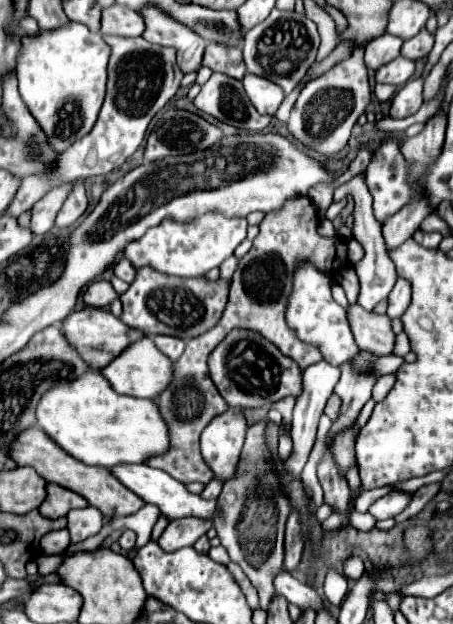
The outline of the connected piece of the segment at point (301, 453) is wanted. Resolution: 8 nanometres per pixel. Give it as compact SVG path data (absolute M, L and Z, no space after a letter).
M319 361L311 367L305 369L303 373L303 393L297 397L295 409L293 409L293 423L291 423L291 437L293 437L293 455L291 459L287 459L287 467L293 475L301 475L303 465L307 463L307 457L313 449L315 443L315 435L317 435L317 425L319 425L319 417L323 413L323 407L327 403L327 399L333 395L333 387L337 385L341 377L341 369L327 363L327 361Z

